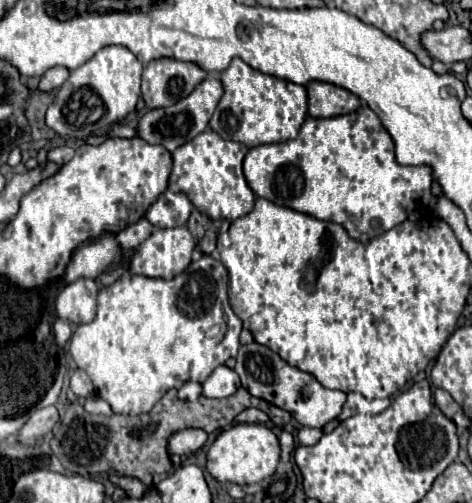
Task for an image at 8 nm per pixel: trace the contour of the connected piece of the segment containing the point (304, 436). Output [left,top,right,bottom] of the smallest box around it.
[298,428,322,446]

